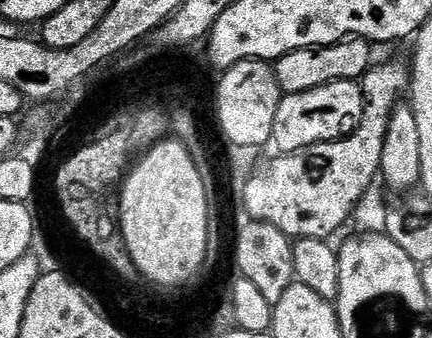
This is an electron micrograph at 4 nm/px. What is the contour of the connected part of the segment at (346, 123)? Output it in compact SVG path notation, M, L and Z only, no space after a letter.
M334 81L313 91L288 93L277 107L271 141L280 154L299 153L311 145L341 141L363 124L363 87L359 81Z

